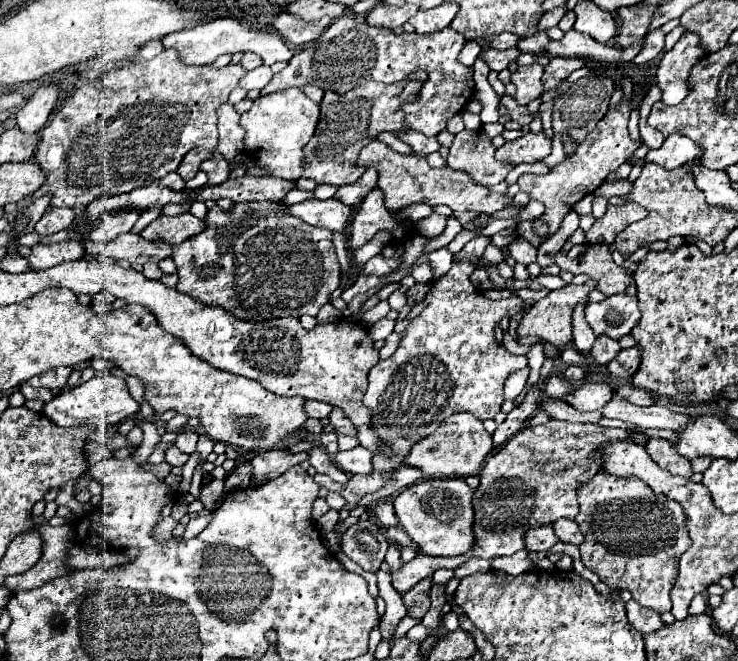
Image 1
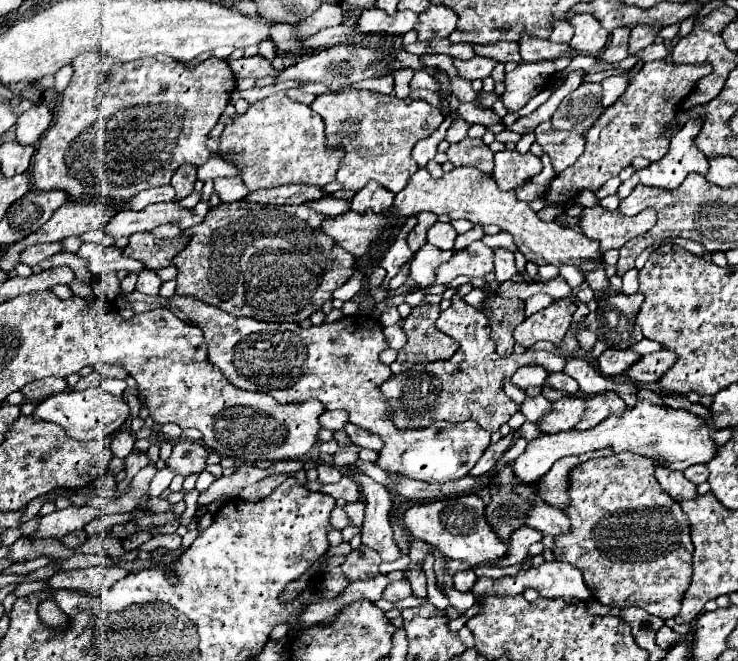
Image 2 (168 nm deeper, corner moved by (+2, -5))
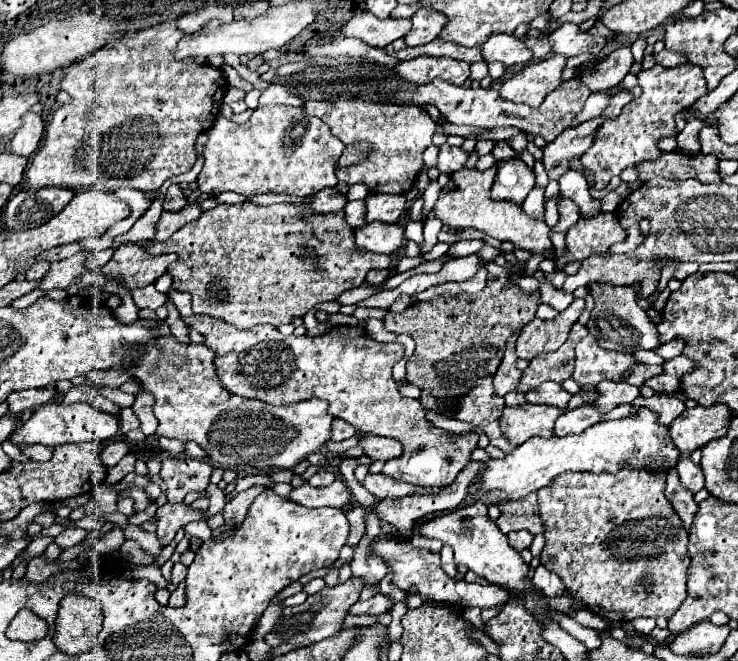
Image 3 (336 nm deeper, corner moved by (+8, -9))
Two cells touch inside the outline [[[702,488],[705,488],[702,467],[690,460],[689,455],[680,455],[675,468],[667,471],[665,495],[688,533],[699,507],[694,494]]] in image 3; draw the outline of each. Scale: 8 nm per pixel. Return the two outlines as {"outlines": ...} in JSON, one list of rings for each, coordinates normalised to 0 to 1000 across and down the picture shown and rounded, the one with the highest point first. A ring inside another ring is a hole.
{"outlines":[[[[921,688],[915,705],[920,719],[920,726],[927,738],[943,747],[955,738],[955,722],[951,707],[935,696],[934,688]]],[[[915,708],[904,713],[901,749],[920,785],[924,787],[927,799],[935,806],[947,762],[940,756],[940,746],[923,732]]]]}

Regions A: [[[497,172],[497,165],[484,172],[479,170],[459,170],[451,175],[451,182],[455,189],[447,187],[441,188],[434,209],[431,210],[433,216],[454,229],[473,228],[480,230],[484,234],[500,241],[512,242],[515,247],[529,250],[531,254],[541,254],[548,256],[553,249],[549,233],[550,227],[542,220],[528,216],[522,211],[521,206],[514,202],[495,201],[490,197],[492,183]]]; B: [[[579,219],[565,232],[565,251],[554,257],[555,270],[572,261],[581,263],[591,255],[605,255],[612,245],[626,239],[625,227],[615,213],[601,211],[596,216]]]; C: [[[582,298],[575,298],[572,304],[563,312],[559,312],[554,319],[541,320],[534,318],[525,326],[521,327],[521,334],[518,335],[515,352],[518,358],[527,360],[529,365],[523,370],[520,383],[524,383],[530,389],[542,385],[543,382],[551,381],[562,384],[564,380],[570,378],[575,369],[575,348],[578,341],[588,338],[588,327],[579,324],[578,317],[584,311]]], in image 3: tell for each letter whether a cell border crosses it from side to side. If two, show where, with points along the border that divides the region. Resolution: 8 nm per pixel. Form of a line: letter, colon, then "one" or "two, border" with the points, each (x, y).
A: one
B: one
C: two, border (576, 320), (559, 347), (553, 351), (540, 353), (529, 363)

